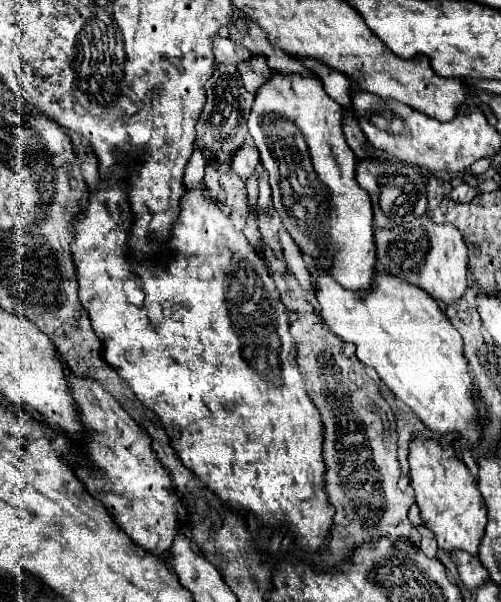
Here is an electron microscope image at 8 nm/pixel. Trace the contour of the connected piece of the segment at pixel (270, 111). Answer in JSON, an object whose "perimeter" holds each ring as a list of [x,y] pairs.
{"perimeter":[[[273,75],[273,79],[255,93],[247,125],[261,155],[261,163],[269,173],[273,207],[283,221],[283,229],[311,263],[309,269],[315,269],[315,261],[329,261],[331,265],[327,273],[339,285],[351,291],[371,291],[377,273],[373,209],[367,191],[355,181],[355,155],[343,137],[343,107],[325,93],[319,79],[305,79],[301,75]]]}

